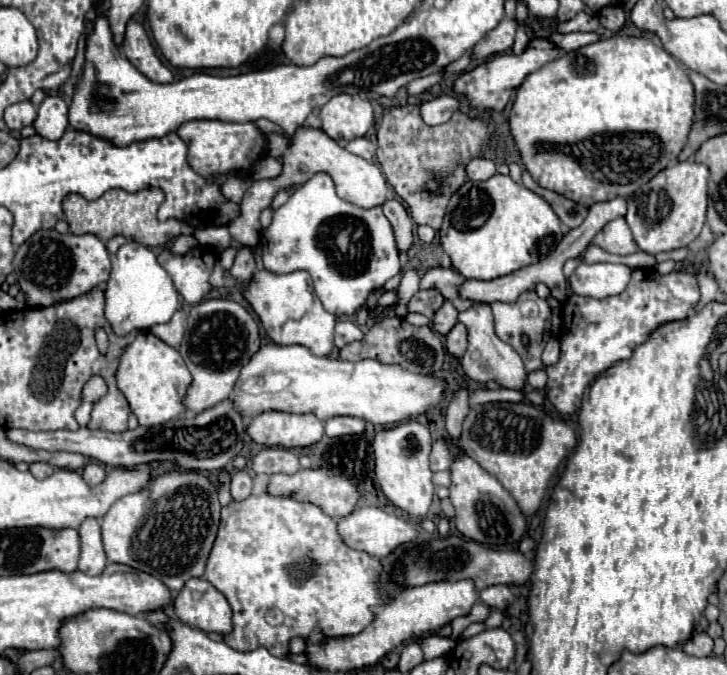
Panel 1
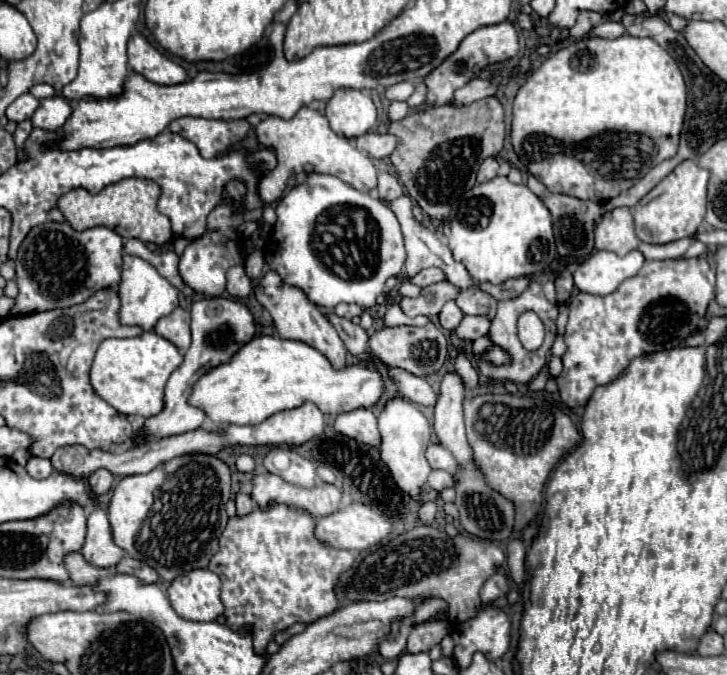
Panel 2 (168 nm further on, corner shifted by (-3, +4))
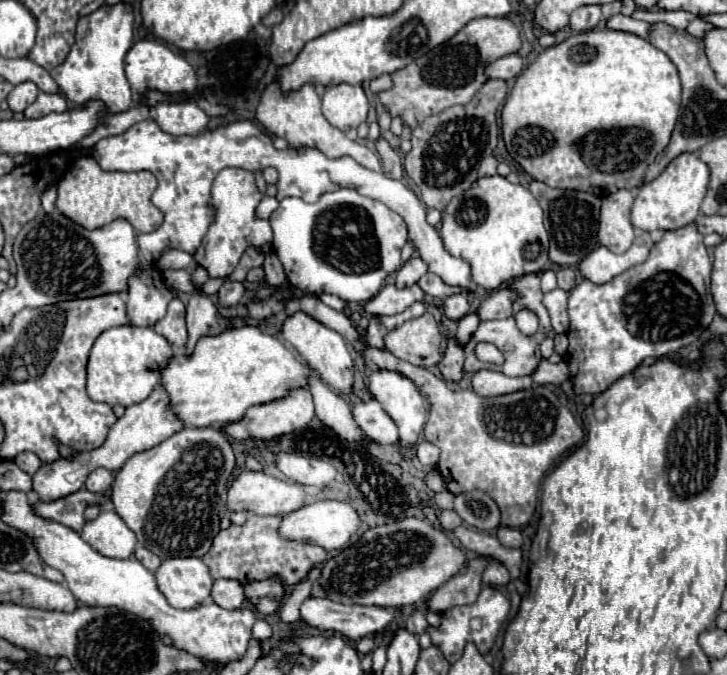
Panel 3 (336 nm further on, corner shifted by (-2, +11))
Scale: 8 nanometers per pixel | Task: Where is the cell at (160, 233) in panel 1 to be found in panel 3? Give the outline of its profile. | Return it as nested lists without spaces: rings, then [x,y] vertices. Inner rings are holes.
[[[79,157],[57,185],[57,209],[85,229],[97,229],[109,221],[115,221],[117,217],[125,217],[139,233],[149,233],[163,221],[163,213],[151,203],[155,189],[157,179],[149,171],[101,171],[93,157]]]

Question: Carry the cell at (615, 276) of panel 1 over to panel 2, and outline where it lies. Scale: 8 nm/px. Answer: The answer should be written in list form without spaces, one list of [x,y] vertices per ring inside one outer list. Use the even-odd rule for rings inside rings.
[[[632,250],[622,258],[614,252],[594,252],[576,268],[574,284],[580,292],[610,294],[622,284],[622,280],[636,276],[644,260],[646,258],[640,250]]]

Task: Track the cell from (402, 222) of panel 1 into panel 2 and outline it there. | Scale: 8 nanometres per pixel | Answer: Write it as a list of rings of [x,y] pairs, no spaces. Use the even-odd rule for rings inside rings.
[[[380,172],[378,174],[378,194],[380,194],[380,198],[394,200],[404,194],[404,186],[400,184],[400,180],[394,174]]]

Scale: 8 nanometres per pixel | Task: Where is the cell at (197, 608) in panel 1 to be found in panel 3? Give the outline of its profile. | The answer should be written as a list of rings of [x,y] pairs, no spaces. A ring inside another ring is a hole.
[[[199,557],[167,559],[155,571],[157,585],[169,605],[177,609],[193,609],[209,599],[213,579],[209,567]]]

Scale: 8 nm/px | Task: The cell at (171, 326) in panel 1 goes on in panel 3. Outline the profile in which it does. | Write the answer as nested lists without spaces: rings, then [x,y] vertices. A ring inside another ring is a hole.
[[[173,299],[169,303],[167,315],[155,323],[155,331],[161,333],[177,351],[185,347],[187,341],[187,327],[185,327],[185,305],[181,299]]]

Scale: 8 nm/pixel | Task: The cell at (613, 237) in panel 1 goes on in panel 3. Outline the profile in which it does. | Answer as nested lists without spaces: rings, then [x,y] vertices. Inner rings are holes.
[[[619,189],[617,193],[603,197],[597,239],[613,253],[625,253],[635,241],[635,231],[629,221],[631,205],[633,193],[627,189]]]

